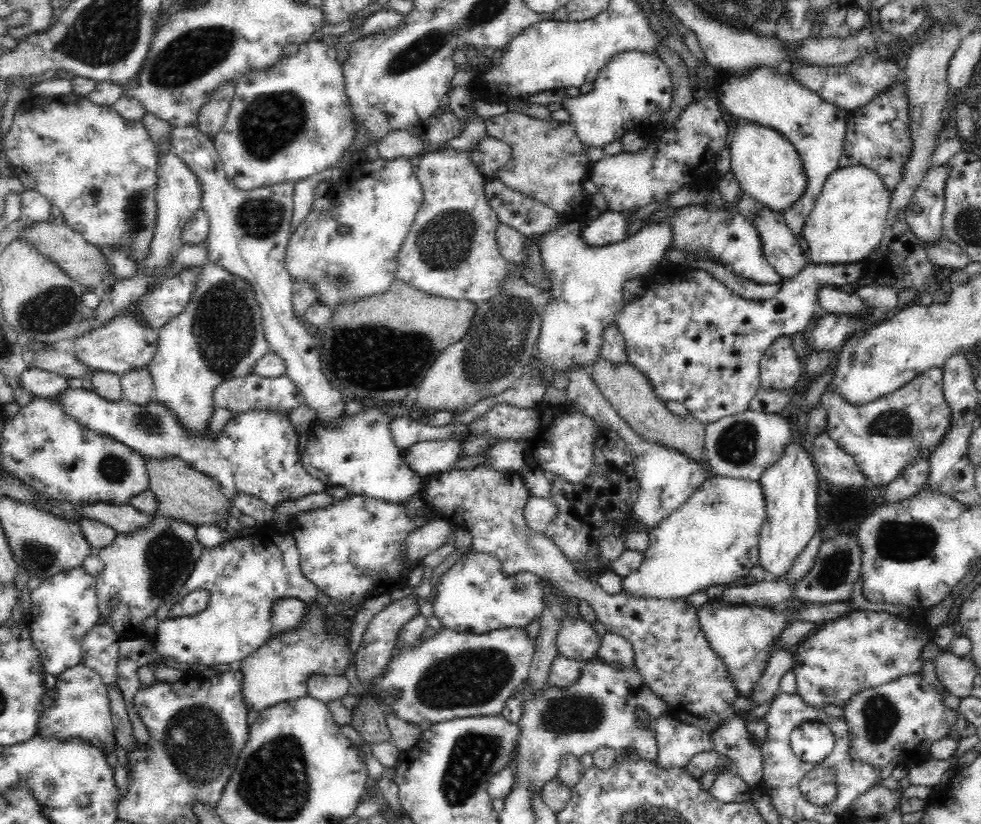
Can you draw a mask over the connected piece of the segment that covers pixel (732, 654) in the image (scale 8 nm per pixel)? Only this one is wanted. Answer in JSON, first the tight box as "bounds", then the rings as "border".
{"bounds":[695,600,795,696],"border":[[[711,600],[695,609],[698,626],[704,632],[712,651],[724,661],[737,695],[749,696],[756,680],[767,667],[768,656],[772,654],[776,638],[784,627],[795,622],[794,609],[783,606],[778,611],[761,605],[729,605],[727,602]]]}

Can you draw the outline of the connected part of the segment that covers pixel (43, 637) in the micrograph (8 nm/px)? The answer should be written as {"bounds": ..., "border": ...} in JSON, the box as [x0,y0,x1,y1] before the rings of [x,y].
{"bounds":[27,567,100,674],"border":[[[79,567],[52,576],[27,594],[28,628],[31,630],[32,645],[40,651],[46,673],[60,674],[63,670],[80,664],[82,640],[98,625],[100,617],[96,605],[96,584],[97,578]]]}

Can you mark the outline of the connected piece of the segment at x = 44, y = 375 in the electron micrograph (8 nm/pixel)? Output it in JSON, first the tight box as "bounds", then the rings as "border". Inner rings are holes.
{"bounds":[18,366,68,398],"border":[[[30,366],[22,372],[20,378],[18,378],[18,383],[22,385],[24,390],[30,391],[34,395],[34,398],[53,398],[68,387],[66,380],[67,377],[63,375],[57,375],[56,373]]]}

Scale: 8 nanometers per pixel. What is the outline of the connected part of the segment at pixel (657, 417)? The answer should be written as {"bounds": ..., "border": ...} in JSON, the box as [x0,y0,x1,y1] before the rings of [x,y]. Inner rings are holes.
{"bounds":[589,357,716,479],"border":[[[602,357],[597,358],[589,366],[589,370],[593,382],[634,433],[648,442],[676,449],[676,451],[684,453],[684,456],[691,457],[693,461],[704,467],[706,478],[711,479],[716,476],[709,465],[705,449],[705,425],[688,413],[684,414],[684,417],[672,414],[666,408],[665,403],[657,398],[649,378],[643,372],[640,372],[631,363],[614,364]]]}

